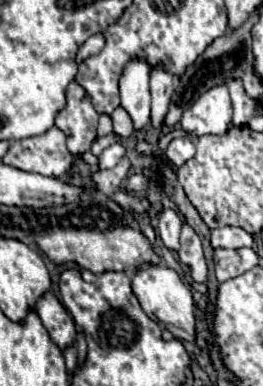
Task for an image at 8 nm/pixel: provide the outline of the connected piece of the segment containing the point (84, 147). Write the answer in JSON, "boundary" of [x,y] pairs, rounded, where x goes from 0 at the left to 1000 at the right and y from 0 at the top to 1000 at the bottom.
{"boundary":[[[270,212],[247,238],[247,275],[224,285],[209,321],[255,352],[255,383],[278,399],[316,399],[346,383],[354,363],[369,358],[369,306],[376,295],[354,285],[338,249],[300,218]]]}

